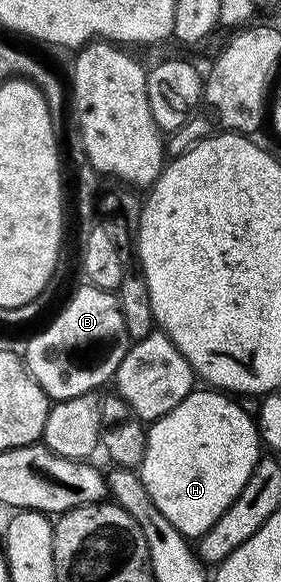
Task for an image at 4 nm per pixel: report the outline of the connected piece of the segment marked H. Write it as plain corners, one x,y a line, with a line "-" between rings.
215,389
199,390
192,390
168,415
154,420
147,427
147,444
141,468
141,478
149,497
153,497
153,505
157,505
172,525
188,537
200,537
230,509
261,456
261,436
256,420
246,415
230,394

